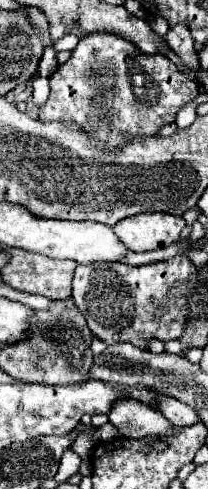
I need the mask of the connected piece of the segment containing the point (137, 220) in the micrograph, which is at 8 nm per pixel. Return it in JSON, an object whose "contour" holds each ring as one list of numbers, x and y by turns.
{"contour":[[140,213,118,221,114,233,130,251,154,251,176,243,184,227,184,219,170,213]]}

